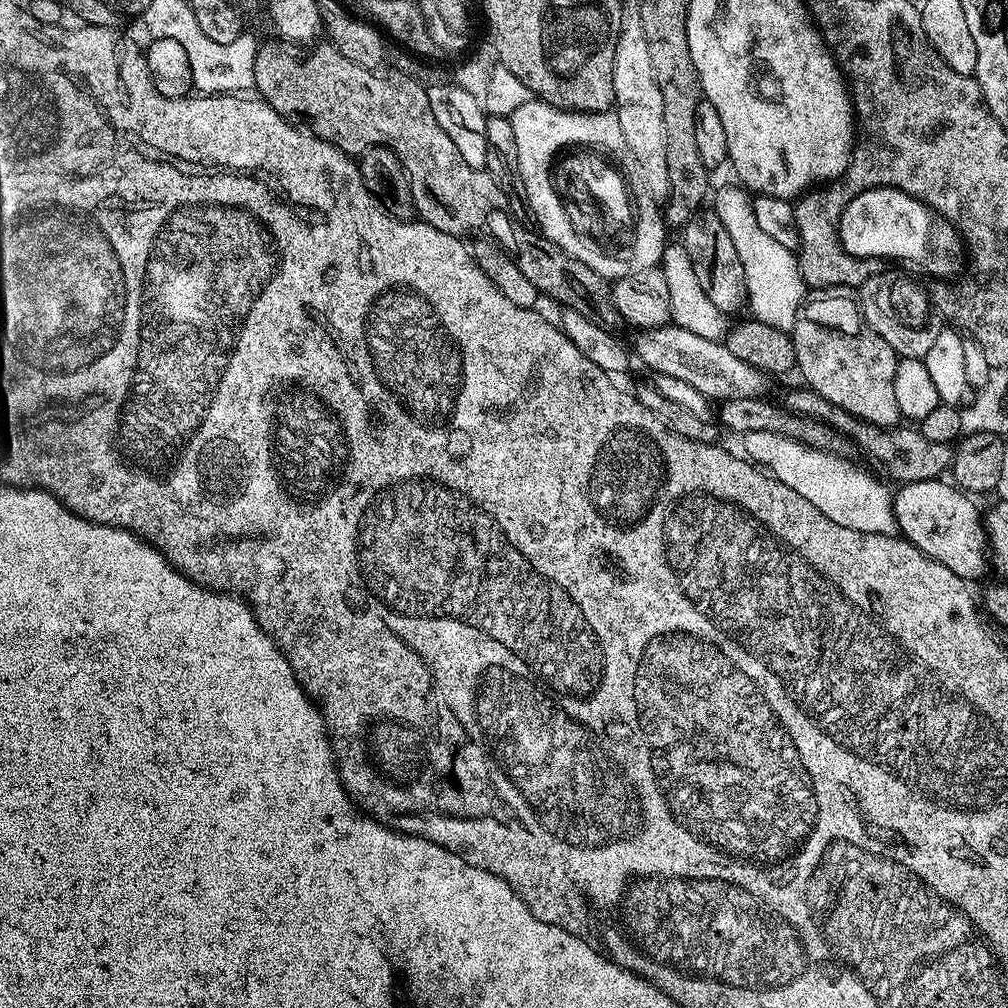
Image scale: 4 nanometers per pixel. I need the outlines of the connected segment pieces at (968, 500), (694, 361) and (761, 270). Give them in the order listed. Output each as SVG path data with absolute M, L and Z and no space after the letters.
M937 478L935 480L923 480L922 482L910 482L909 484L901 483L899 485L900 489L895 489L894 499L892 502L892 509L896 515L896 526L899 535L903 536L905 540L911 542L911 544L916 547L919 552L925 552L930 558L934 558L938 562L942 562L942 566L946 566L946 570L954 570L954 574L958 574L963 580L969 582L975 582L980 575L984 572L984 556L986 560L986 529L982 523L982 512L976 509L976 504L969 493L953 486L947 479Z
M677 326L652 328L641 331L639 336L640 360L652 374L670 374L670 378L687 382L710 402L760 398L767 393L764 391L768 388L769 377L754 366L746 366L746 362L740 361L735 354L730 354L727 343L719 339L702 338Z
M739 185L724 186L712 196L712 210L718 214L719 221L733 239L734 248L738 251L742 262L743 273L746 274L748 292L747 303L752 304L751 315L757 320L766 322L766 326L791 330L800 309L800 303L808 293L805 273L801 272L799 259L793 249L779 245L767 233L759 229L754 215L749 193Z

